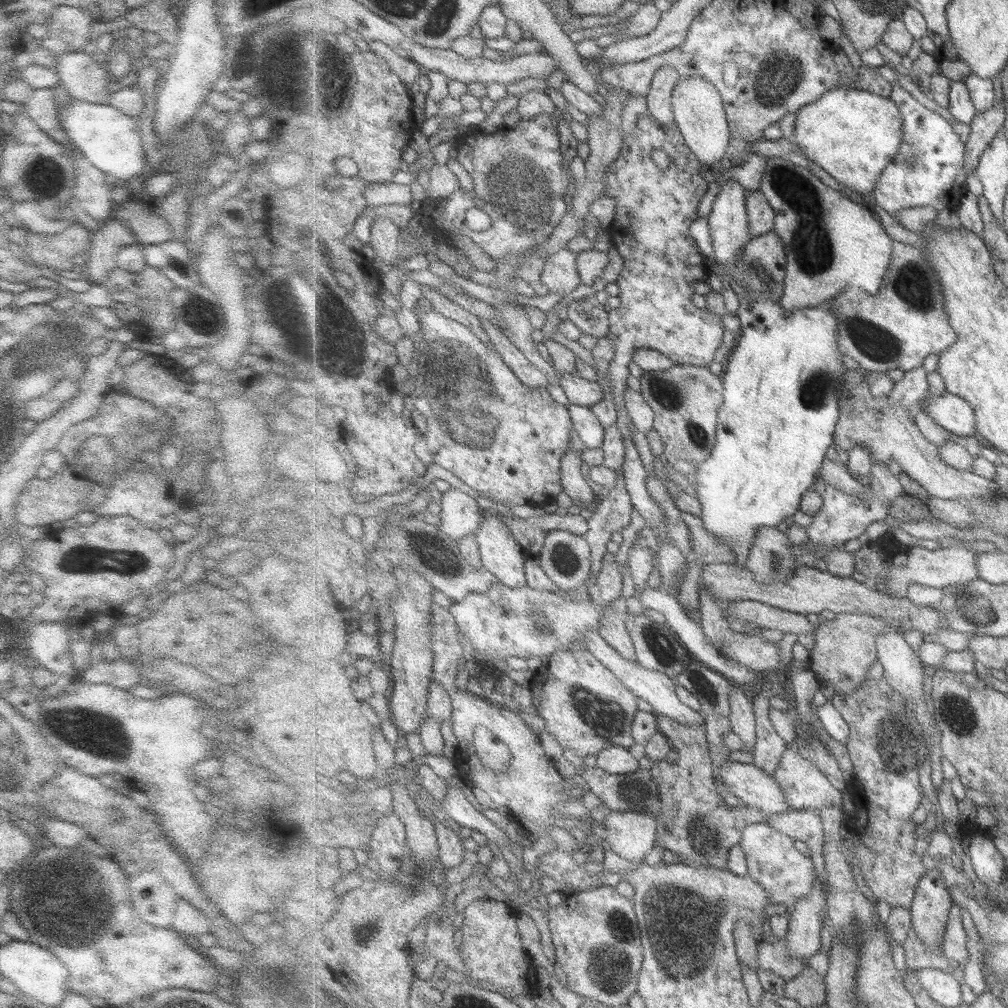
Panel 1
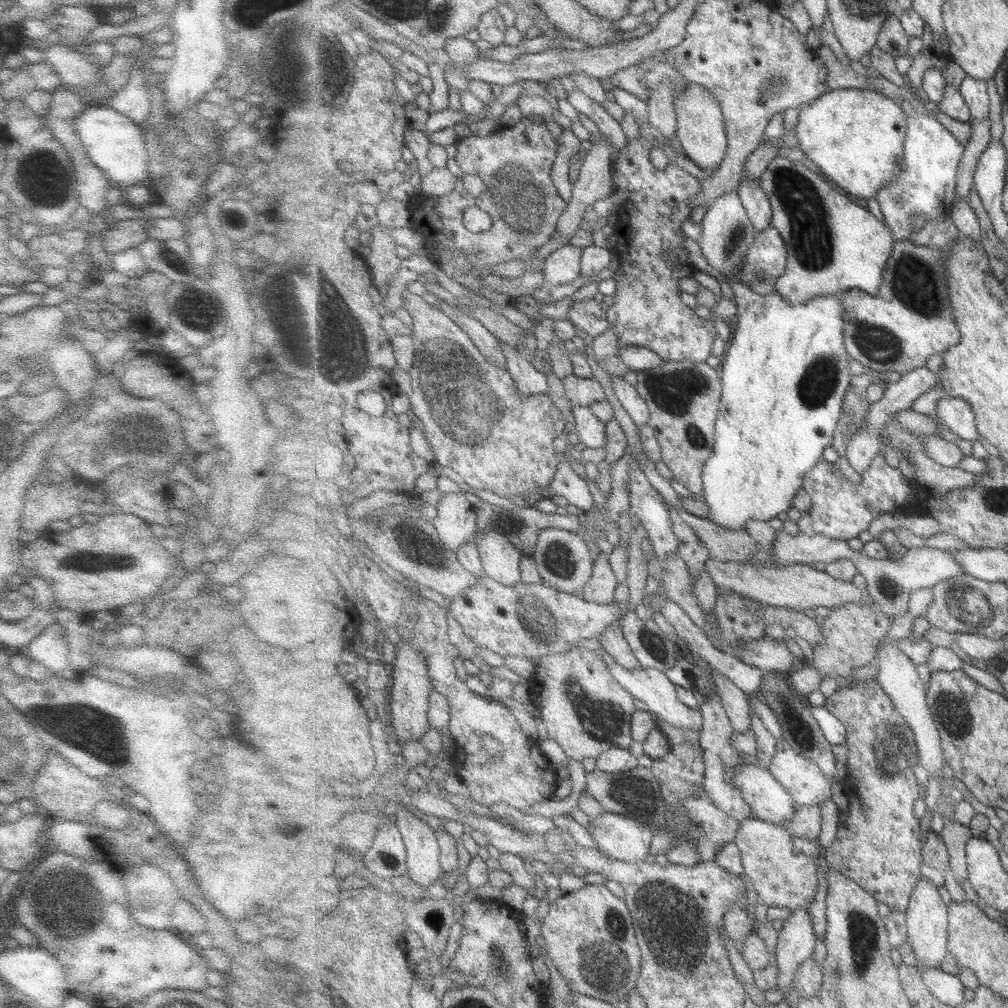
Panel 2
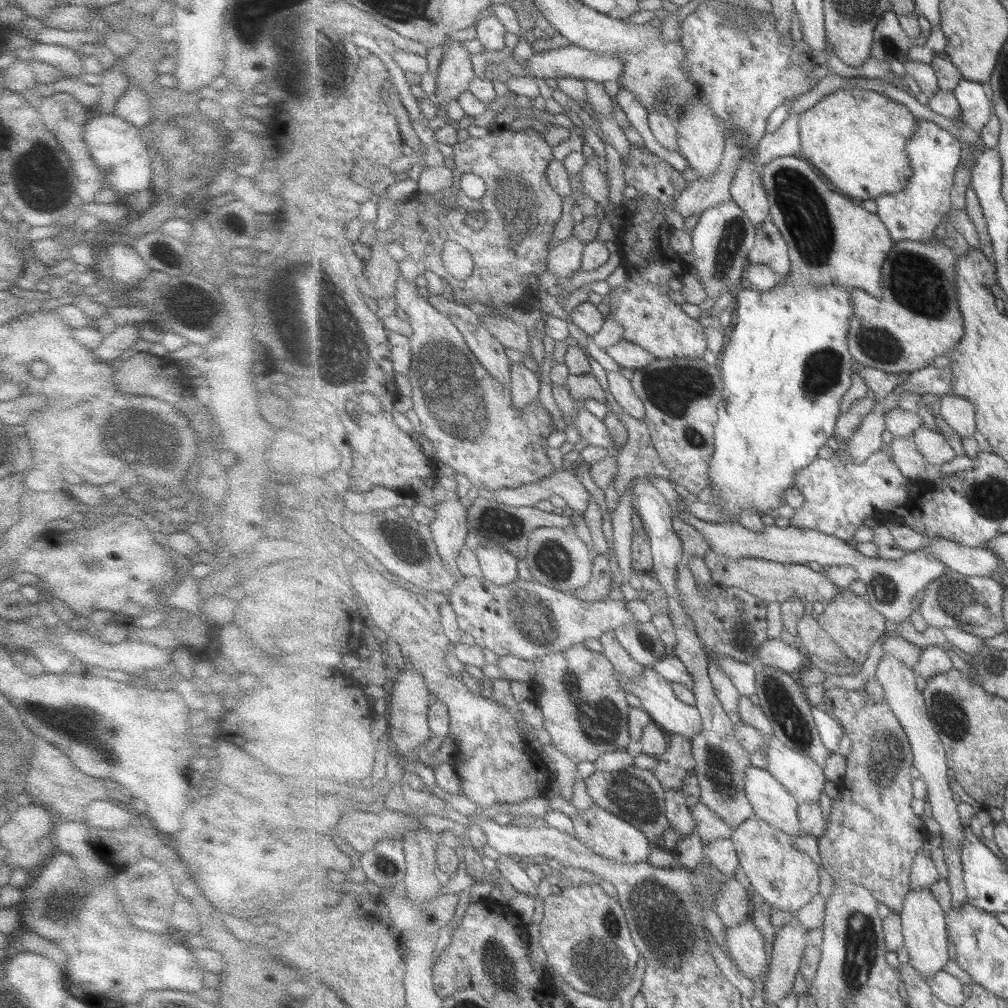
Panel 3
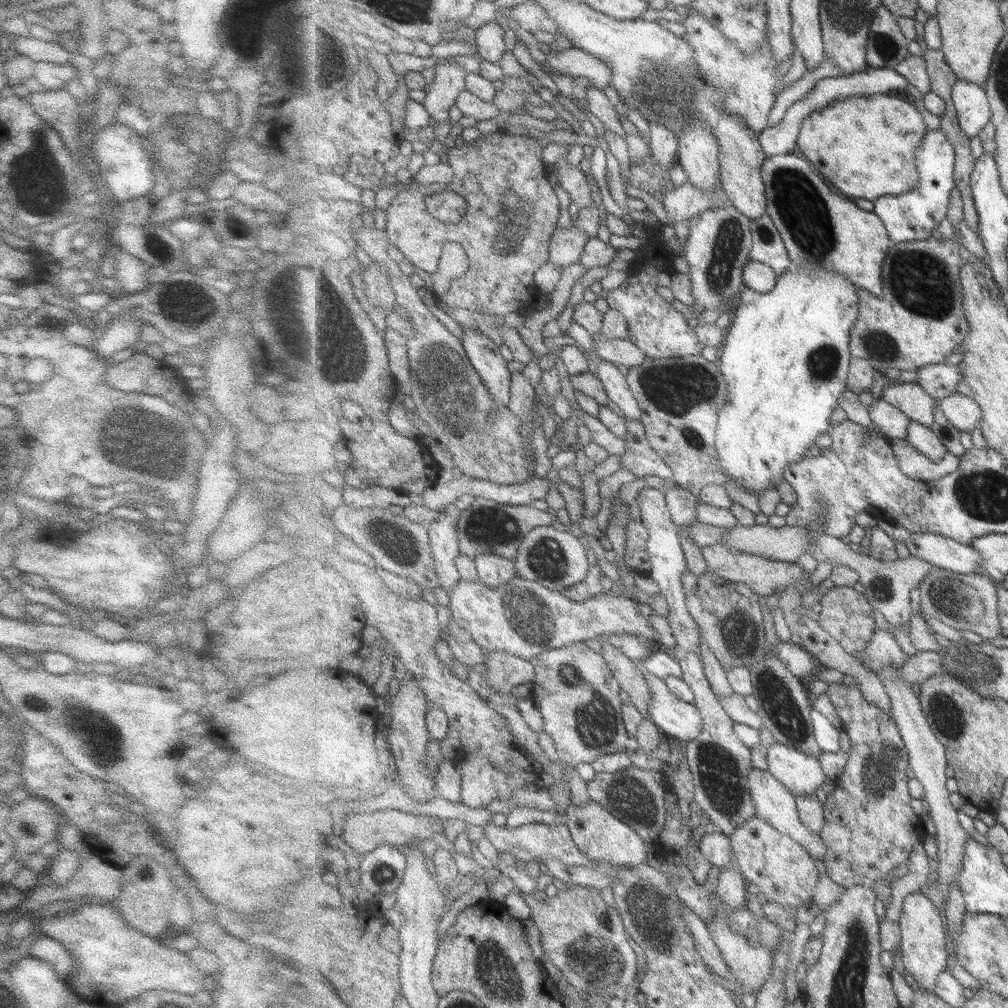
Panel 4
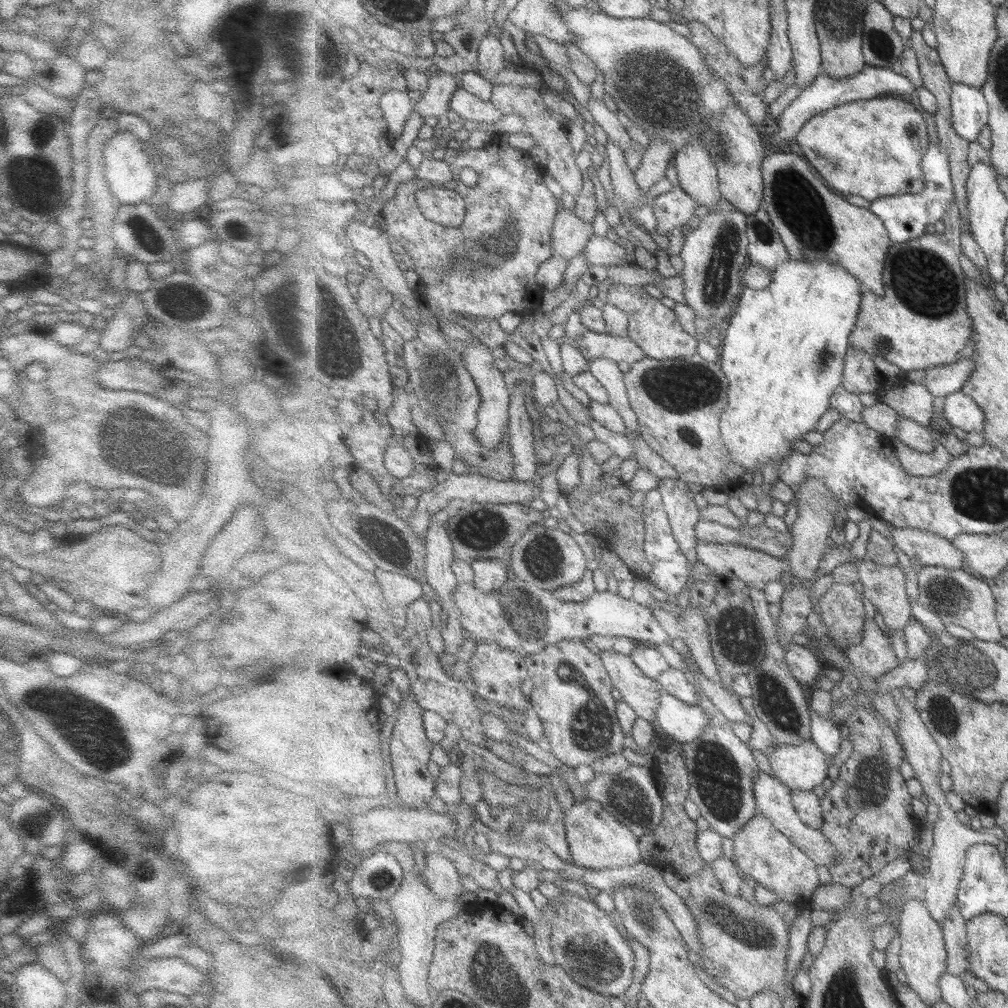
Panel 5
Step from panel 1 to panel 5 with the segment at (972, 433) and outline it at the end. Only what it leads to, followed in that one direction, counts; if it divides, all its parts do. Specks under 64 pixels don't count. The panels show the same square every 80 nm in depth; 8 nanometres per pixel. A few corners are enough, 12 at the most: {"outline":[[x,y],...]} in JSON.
{"outline":[[962,390],[945,397],[942,414],[965,433],[984,431],[983,408]]}

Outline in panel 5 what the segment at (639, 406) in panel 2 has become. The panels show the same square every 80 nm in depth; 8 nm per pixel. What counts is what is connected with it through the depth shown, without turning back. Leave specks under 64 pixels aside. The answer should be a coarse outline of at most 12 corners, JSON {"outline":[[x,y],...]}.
{"outline":[[599,358],[590,371],[607,389],[627,436],[640,433],[618,362]]}

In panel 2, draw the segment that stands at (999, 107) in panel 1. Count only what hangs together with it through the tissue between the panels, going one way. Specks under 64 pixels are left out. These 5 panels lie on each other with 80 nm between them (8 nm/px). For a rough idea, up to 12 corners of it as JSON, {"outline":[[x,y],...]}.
{"outline":[[991,118],[973,119],[958,168],[958,198],[974,190],[974,174],[991,142]]}

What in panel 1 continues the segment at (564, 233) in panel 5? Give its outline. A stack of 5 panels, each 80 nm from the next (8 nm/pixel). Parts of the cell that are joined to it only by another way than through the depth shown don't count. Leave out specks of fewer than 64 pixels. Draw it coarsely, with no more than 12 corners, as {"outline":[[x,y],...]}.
{"outline":[[578,253],[544,260],[540,281],[562,298],[581,286]]}

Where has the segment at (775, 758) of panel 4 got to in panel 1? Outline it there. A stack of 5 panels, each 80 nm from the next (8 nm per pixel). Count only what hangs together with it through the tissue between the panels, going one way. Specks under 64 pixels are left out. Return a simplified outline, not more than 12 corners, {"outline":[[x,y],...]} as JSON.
{"outline":[[795,744],[774,777],[789,810],[843,808],[843,794]]}

